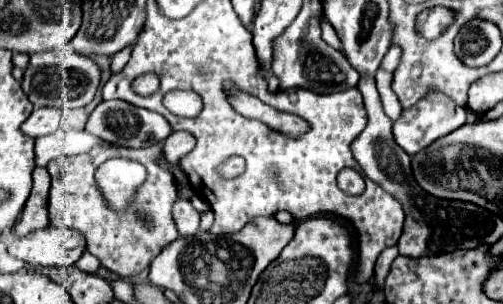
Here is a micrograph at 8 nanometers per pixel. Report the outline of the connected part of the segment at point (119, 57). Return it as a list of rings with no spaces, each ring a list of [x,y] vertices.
[[[133,43],[133,45],[129,45],[129,47],[125,47],[125,49],[121,49],[119,53],[115,53],[113,63],[111,63],[113,73],[117,73],[121,67],[125,67],[125,63],[129,61],[129,55],[131,55],[131,49],[133,49],[133,47],[135,47],[135,43]]]

